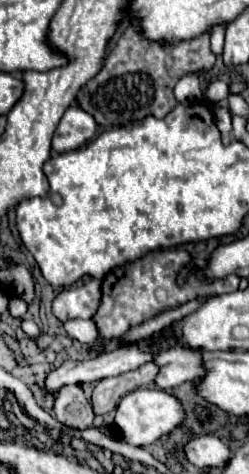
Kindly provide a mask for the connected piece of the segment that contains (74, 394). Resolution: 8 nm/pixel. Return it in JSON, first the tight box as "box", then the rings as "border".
{"box":[54,385,94,429],"border":[[[66,385],[62,391],[56,393],[56,403],[54,403],[56,419],[72,429],[88,429],[94,423],[94,411],[92,405],[88,403],[82,385]]]}

